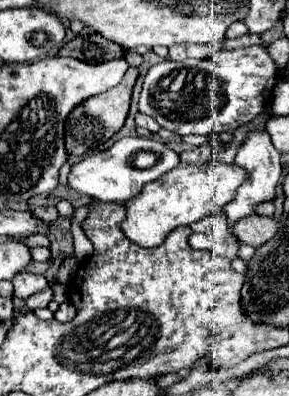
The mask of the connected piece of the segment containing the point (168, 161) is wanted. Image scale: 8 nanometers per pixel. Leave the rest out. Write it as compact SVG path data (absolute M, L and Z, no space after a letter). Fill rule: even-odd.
M130 136L130 138L120 138L118 142L114 142L104 152L98 152L94 156L86 156L80 162L76 162L70 168L68 184L76 192L86 194L86 196L90 196L94 200L100 200L100 202L126 202L132 196L136 196L146 182L152 182L152 180L160 178L162 174L166 174L174 166L178 166L178 154L172 148L168 148L164 142L160 142L158 138ZM140 150L148 150L148 152L154 152L158 156L158 160L156 160L156 164L152 168L140 170L140 168L136 168L132 164L136 152L140 152Z

